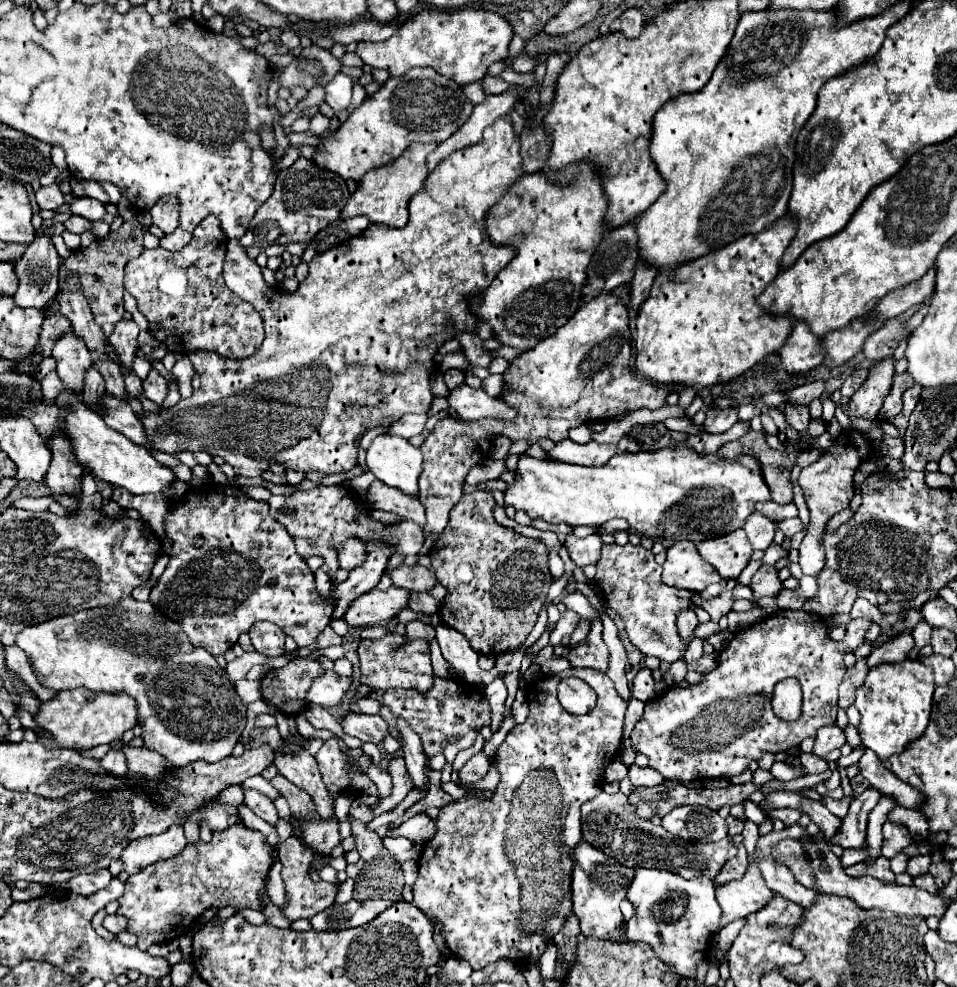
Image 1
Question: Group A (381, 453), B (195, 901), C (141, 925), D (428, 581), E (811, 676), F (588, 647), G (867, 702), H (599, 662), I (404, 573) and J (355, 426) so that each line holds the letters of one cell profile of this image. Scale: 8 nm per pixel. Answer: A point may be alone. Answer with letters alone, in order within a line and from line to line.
A
B C
D I
E
F H
G
J

